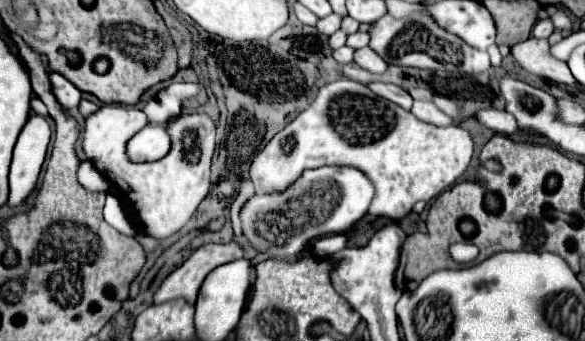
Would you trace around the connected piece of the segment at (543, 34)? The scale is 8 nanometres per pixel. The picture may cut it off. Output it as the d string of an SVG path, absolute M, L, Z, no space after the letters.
M540 19L534 25L534 29L532 29L532 37L536 37L536 39L548 39L552 35L552 31L554 31L552 21L550 19Z

